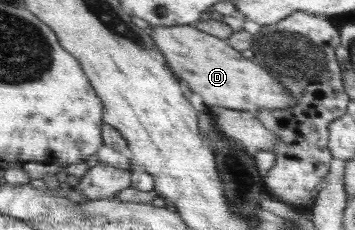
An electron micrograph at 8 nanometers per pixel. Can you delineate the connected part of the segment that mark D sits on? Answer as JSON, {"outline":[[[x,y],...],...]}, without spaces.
{"outline":[[[194,25],[153,26],[153,39],[173,73],[196,92],[195,96],[202,96],[204,106],[210,109],[221,107],[256,114],[266,108],[286,110],[297,105],[297,98],[265,67],[242,56],[241,50],[230,48],[224,39],[197,30]]]}

